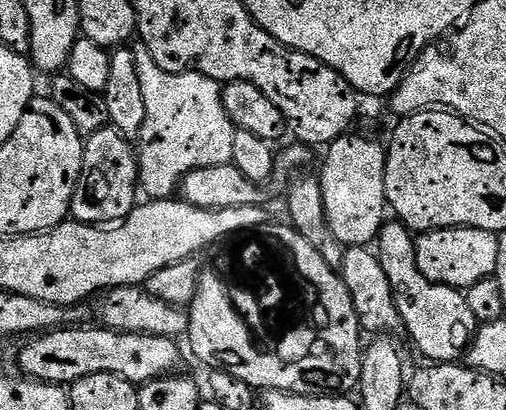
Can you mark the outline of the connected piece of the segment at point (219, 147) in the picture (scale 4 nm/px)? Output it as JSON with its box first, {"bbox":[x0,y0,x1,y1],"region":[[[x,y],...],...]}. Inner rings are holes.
{"bbox":[134,45,235,200],"region":[[[139,45],[134,48],[137,57],[137,77],[141,77],[141,90],[145,93],[145,125],[137,140],[139,186],[148,200],[169,199],[180,190],[183,178],[197,169],[220,167],[231,163],[235,122],[225,113],[223,87],[215,79],[196,71],[169,73],[153,61],[150,51]]]}

